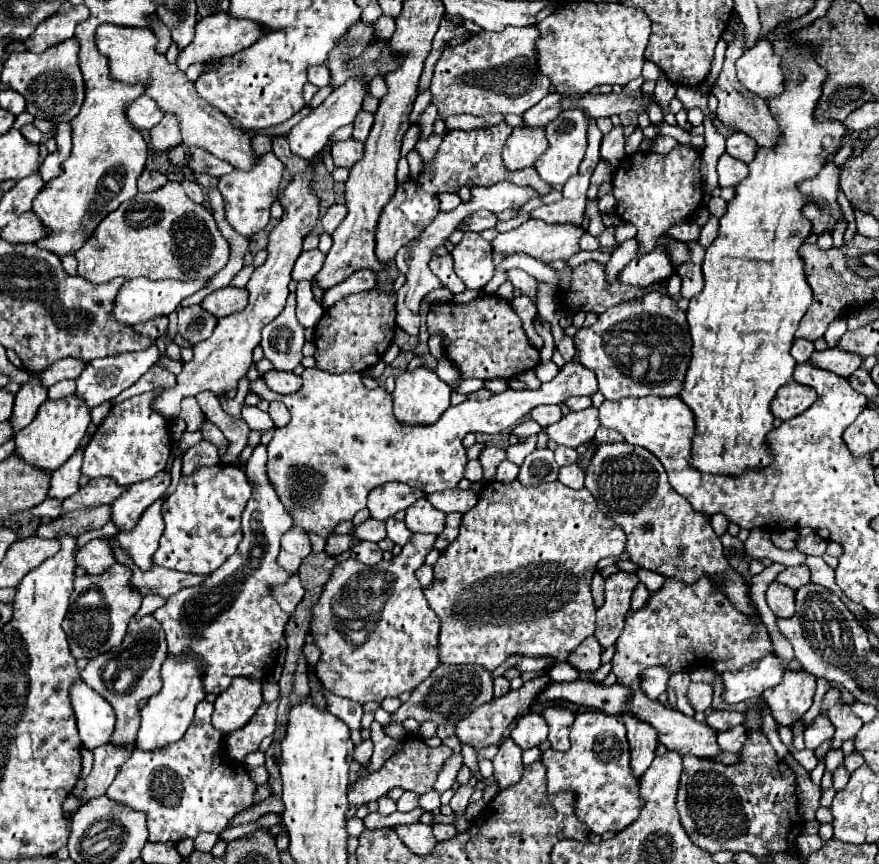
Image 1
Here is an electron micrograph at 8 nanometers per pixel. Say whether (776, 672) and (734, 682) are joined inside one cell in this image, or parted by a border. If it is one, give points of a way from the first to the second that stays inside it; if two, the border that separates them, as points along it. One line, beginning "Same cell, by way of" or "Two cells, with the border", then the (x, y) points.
Same cell, by way of (755, 678)

